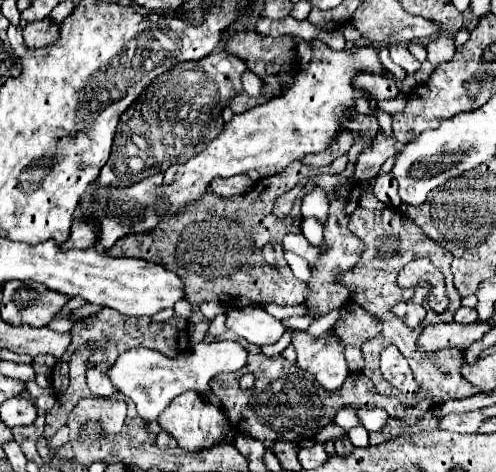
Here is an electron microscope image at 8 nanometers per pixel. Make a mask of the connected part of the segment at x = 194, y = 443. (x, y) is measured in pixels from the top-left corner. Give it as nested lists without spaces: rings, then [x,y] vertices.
[[[188,391],[188,393],[182,393],[180,397],[176,397],[168,405],[168,409],[164,409],[164,413],[160,413],[158,425],[162,429],[166,429],[178,441],[178,445],[186,451],[198,451],[198,449],[212,447],[212,445],[220,443],[224,433],[228,433],[228,429],[222,423],[222,409],[206,403],[202,393],[198,393],[198,391]]]

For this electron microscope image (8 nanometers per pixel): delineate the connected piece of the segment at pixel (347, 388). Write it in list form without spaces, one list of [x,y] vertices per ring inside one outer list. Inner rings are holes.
[[[236,337],[236,341],[244,345],[244,349],[248,351],[248,365],[244,365],[244,369],[238,369],[236,373],[216,375],[212,381],[212,389],[220,397],[222,407],[228,411],[232,427],[242,433],[250,433],[252,437],[264,441],[268,447],[276,439],[278,441],[312,439],[318,431],[322,431],[328,423],[334,421],[336,411],[342,407],[385,408],[390,417],[402,417],[400,420],[407,424],[417,421],[416,417],[411,415],[404,416],[407,409],[401,405],[397,397],[377,393],[373,383],[364,373],[350,373],[338,391],[324,391],[320,389],[320,385],[316,385],[316,379],[304,373],[304,369],[300,369],[296,363],[288,363],[282,355],[266,357],[260,351],[260,347],[246,343],[240,337]],[[252,371],[258,371],[258,383],[250,389],[240,389],[238,379],[244,373],[252,373]],[[266,389],[270,389],[270,395],[264,395],[268,393]]]

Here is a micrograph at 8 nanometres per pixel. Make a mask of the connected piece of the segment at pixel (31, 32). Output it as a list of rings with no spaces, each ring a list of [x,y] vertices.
[[[40,19],[40,21],[32,21],[24,27],[24,41],[26,47],[30,49],[38,49],[38,47],[46,47],[52,45],[58,39],[58,31],[60,27],[56,23],[52,23],[50,19]]]

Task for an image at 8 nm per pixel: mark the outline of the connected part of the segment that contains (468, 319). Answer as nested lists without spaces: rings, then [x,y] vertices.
[[[460,307],[460,309],[454,313],[454,321],[456,321],[456,323],[476,323],[476,321],[478,321],[476,309]]]

